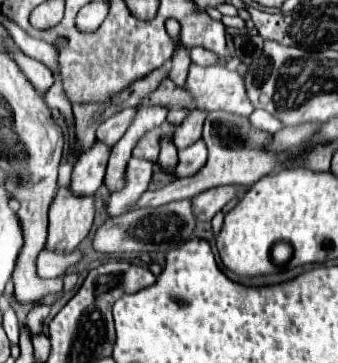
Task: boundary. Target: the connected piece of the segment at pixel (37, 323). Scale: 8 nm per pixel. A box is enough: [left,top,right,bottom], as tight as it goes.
[26,304,50,336]

